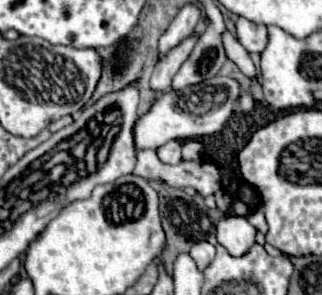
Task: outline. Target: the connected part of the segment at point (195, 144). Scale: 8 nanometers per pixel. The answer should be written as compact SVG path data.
M186 140L182 144L182 159L185 161L197 161L201 159L204 145L200 140Z

